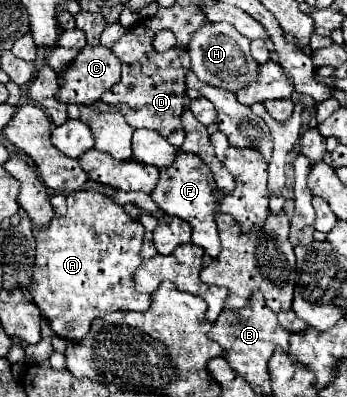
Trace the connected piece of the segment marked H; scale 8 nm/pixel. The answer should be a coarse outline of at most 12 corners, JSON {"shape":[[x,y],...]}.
{"shape":[[207,23],[189,41],[203,83],[241,91],[257,79],[249,39]]}

